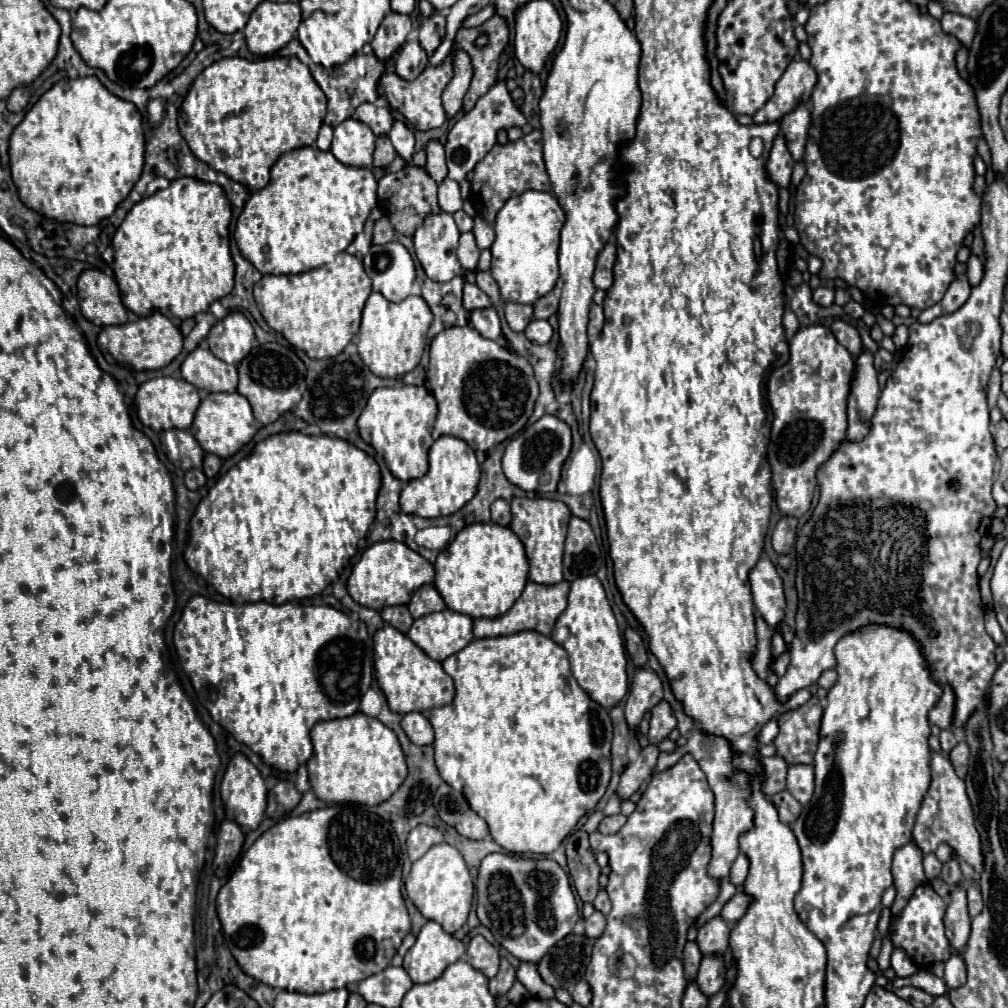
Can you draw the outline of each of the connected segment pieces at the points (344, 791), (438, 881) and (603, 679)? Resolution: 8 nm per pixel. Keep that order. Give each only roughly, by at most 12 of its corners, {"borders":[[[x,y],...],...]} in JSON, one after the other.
{"borders":[[[320,721],[306,767],[322,801],[380,805],[408,775],[394,731]],[[434,845],[404,887],[426,919],[456,933],[474,883],[460,851]],[[596,575],[570,583],[552,639],[574,679],[610,709],[626,651]]]}

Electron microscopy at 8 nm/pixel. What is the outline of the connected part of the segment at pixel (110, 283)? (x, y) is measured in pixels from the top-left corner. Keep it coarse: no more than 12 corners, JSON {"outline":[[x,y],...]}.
{"outline":[[100,269],[80,275],[82,313],[102,325],[128,321],[116,281]]}

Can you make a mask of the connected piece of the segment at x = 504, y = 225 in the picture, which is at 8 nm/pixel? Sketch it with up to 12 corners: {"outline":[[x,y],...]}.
{"outline":[[550,191],[496,215],[492,277],[532,305],[559,277],[566,221]]}

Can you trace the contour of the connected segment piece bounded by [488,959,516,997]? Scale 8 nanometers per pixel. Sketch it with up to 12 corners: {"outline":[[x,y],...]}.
{"outline":[[506,959],[500,971],[490,979],[490,993],[494,997],[506,995],[516,971]]}

